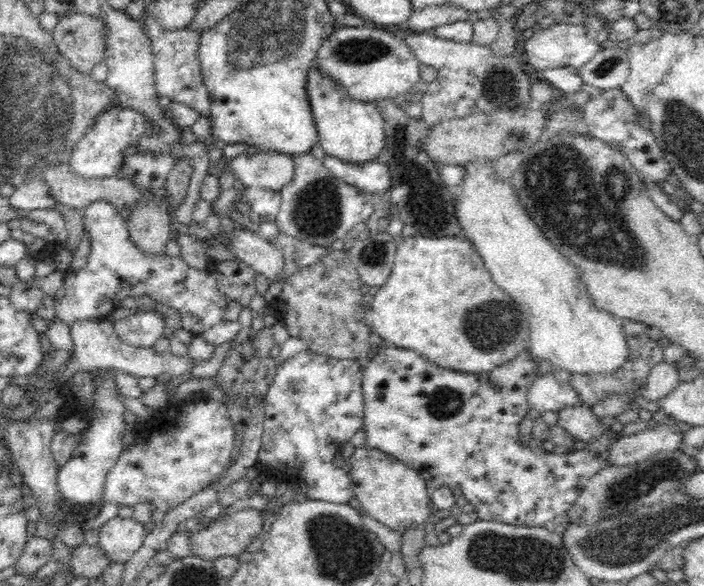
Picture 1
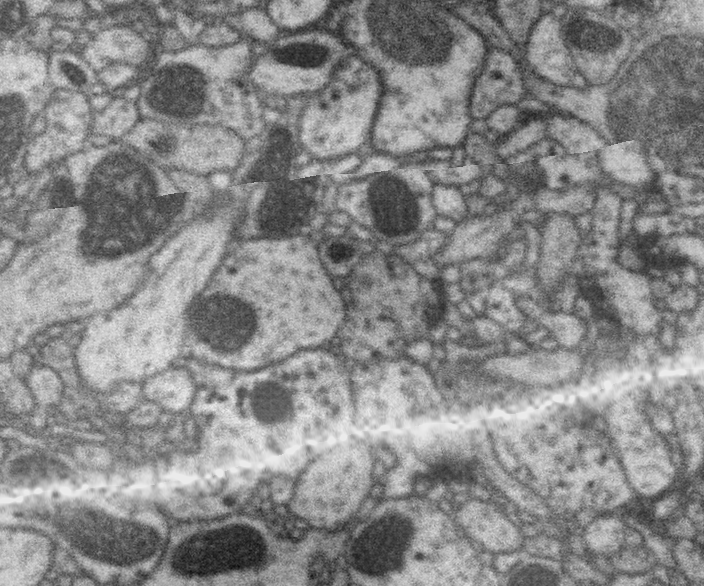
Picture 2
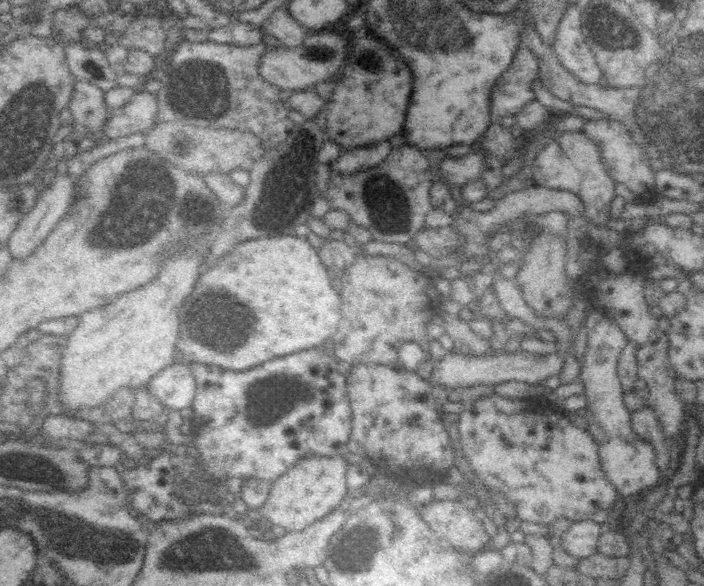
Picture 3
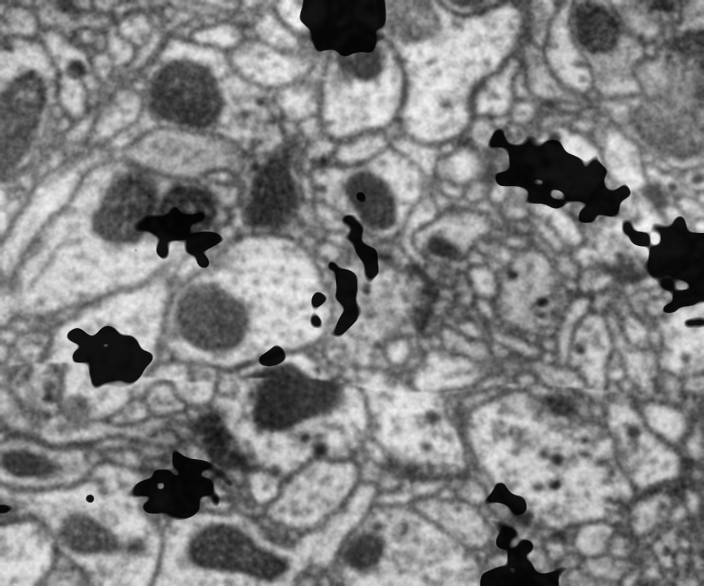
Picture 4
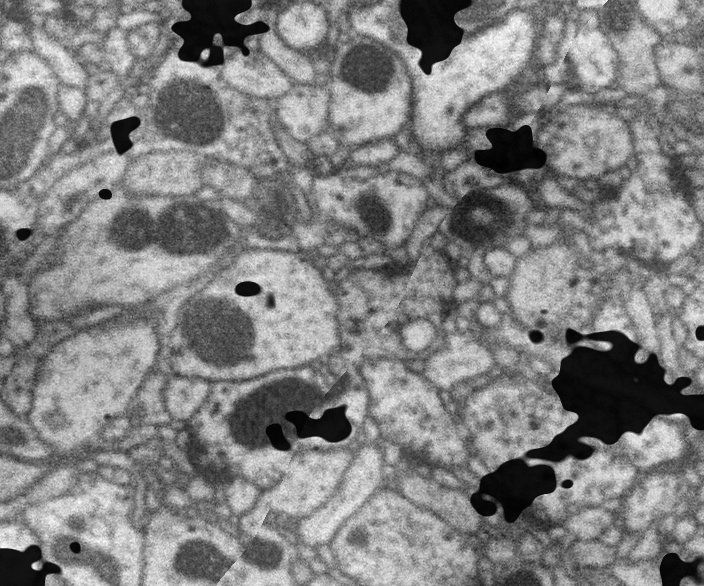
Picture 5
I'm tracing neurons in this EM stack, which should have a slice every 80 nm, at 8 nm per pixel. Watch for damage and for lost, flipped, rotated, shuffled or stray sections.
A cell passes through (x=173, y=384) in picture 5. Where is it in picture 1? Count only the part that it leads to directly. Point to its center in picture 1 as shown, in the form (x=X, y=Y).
(x=545, y=392)

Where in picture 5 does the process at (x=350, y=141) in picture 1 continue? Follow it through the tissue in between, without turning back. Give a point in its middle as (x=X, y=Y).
(x=371, y=92)

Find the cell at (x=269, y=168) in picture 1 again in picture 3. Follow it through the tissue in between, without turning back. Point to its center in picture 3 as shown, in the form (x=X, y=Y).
(x=457, y=171)

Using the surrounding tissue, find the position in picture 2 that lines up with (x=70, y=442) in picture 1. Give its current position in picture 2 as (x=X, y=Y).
(x=656, y=438)

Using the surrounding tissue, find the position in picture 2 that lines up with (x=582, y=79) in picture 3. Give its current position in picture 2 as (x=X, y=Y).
(x=559, y=82)

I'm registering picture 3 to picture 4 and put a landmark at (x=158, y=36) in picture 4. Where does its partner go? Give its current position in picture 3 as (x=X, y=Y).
(x=170, y=36)

